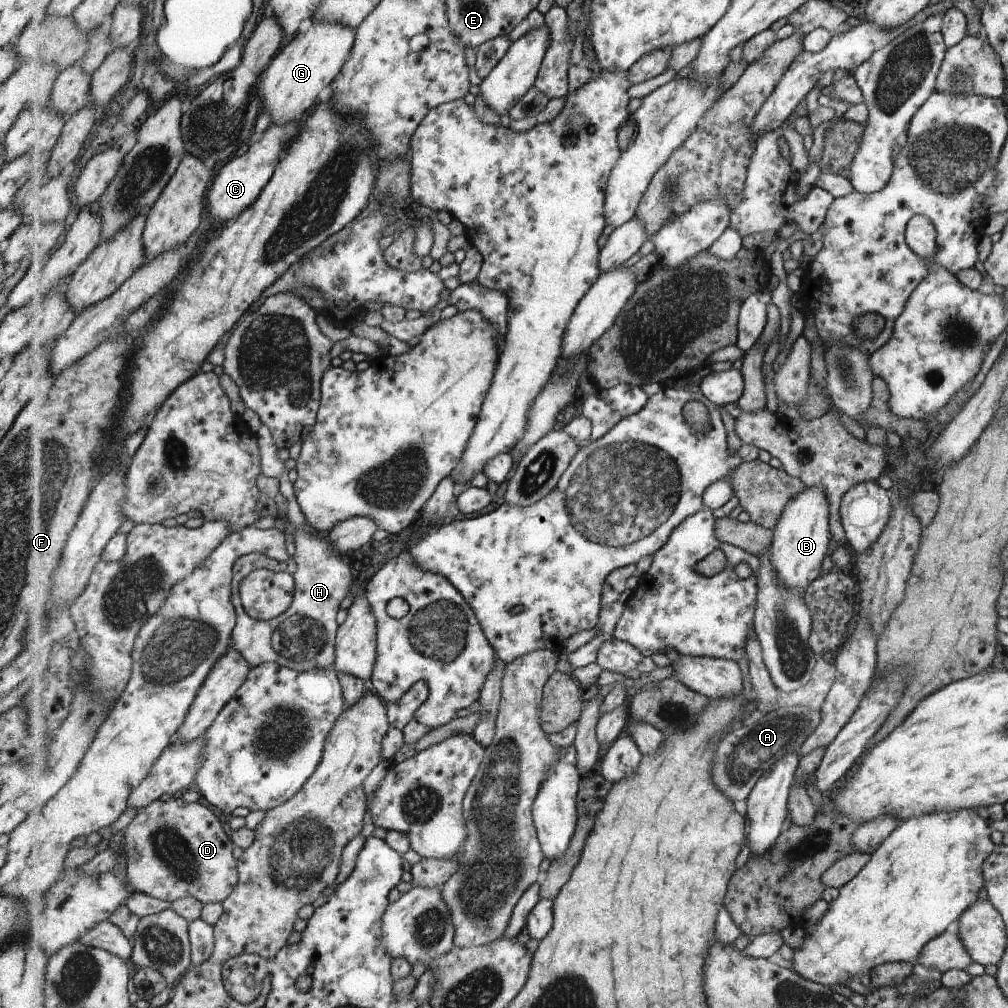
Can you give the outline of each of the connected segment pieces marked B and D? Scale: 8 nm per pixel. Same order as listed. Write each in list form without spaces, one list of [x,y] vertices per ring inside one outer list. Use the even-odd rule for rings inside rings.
[[[805,487],[803,492],[788,502],[777,526],[773,529],[772,563],[782,583],[790,591],[805,594],[808,586],[823,573],[821,566],[827,558],[829,548],[835,545],[830,523],[831,505],[823,487]]]
[[[173,796],[166,802],[152,802],[149,806],[136,810],[135,817],[124,829],[122,841],[122,851],[126,855],[126,868],[123,872],[134,892],[171,902],[195,896],[207,905],[223,903],[234,893],[238,885],[240,874],[238,860],[233,856],[234,839],[225,832],[217,814],[201,802],[188,803],[181,796]]]

